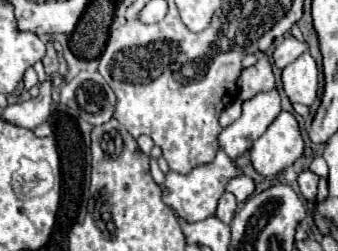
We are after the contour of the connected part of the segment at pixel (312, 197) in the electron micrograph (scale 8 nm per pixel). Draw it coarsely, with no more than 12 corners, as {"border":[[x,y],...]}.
{"border":[[310,170],[298,176],[300,192],[308,202],[316,202],[318,176]]}

